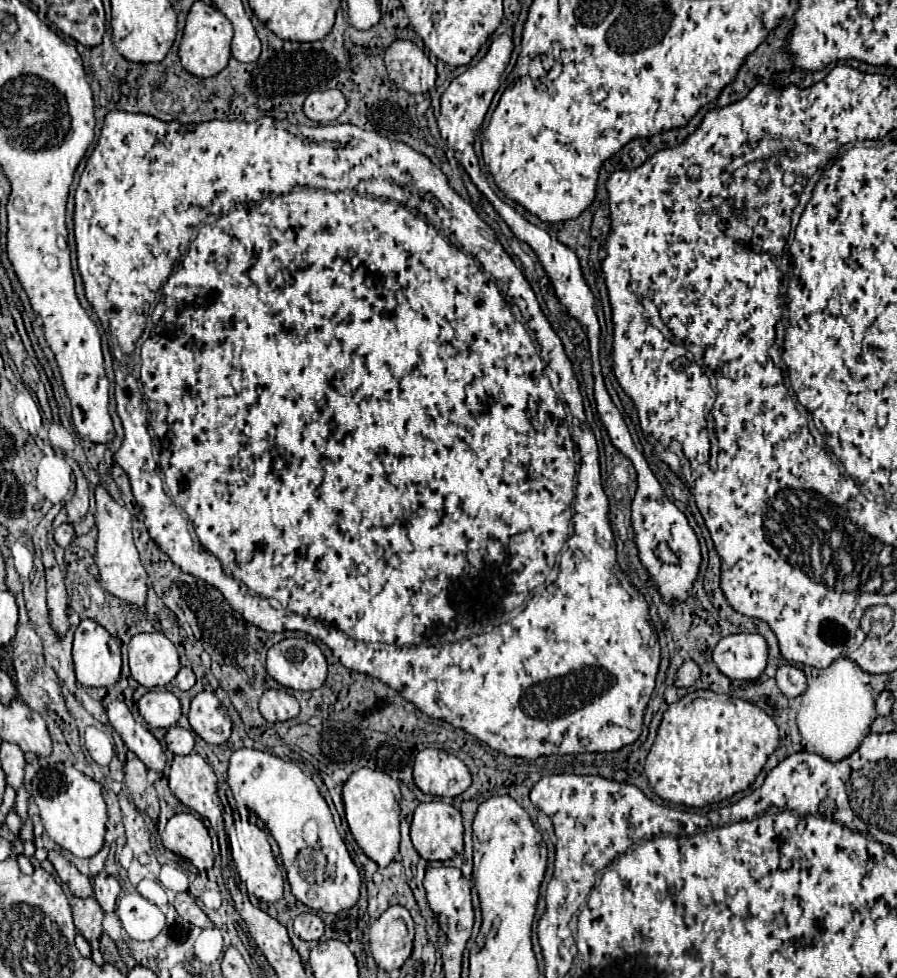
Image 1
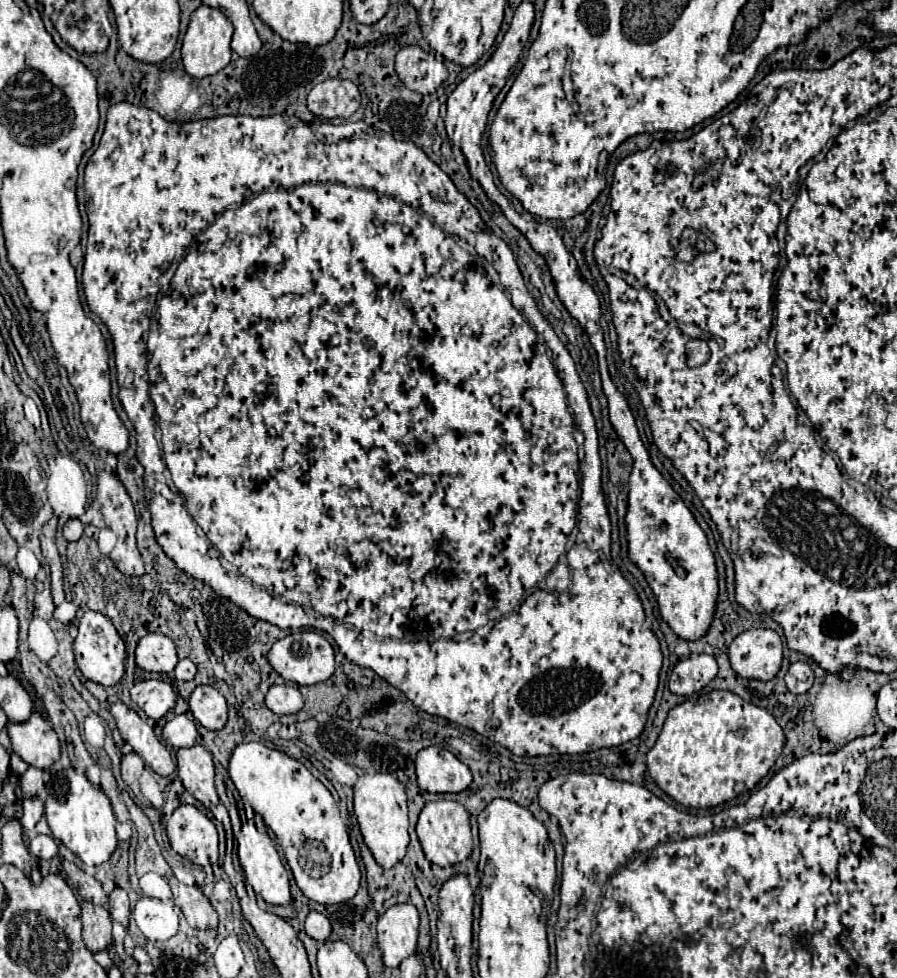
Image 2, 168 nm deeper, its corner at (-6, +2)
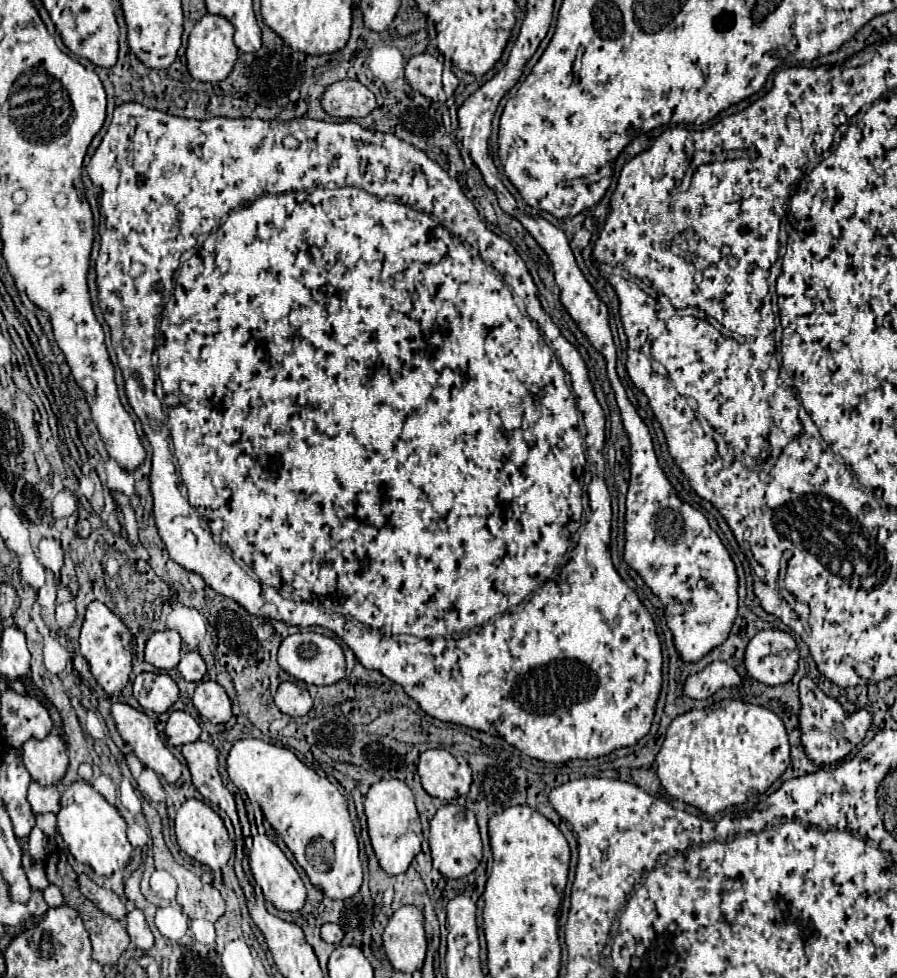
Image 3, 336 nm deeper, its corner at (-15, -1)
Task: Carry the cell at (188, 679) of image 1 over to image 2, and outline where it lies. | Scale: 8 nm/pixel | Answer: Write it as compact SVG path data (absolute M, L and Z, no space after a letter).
M181 659L175 667L175 679L177 681L191 681L195 677L195 673L197 673L197 669L189 659Z

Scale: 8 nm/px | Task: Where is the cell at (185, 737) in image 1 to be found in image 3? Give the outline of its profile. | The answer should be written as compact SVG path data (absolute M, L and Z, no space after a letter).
M174 710L170 712L168 720L166 720L166 738L168 744L172 746L182 746L188 742L196 742L200 736L200 726L198 722L184 710Z

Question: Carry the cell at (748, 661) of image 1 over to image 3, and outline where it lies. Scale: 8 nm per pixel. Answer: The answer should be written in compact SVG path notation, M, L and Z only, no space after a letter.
M762 630L758 632L744 656L748 674L768 686L786 684L798 668L800 652L796 640L782 630Z

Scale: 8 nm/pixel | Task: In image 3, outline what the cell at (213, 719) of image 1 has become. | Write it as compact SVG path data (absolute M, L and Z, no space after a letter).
M214 680L200 682L192 696L192 702L198 714L208 718L212 724L228 722L232 716L232 702L224 688Z

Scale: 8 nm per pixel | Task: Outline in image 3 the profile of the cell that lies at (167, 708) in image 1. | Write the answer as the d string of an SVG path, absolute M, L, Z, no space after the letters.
M142 672L134 678L134 698L144 710L168 712L178 700L178 686L168 674Z

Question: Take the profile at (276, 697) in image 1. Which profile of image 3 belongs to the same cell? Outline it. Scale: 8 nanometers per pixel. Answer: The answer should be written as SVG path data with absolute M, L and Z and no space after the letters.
M282 682L274 694L274 704L280 708L280 712L296 718L310 712L312 698L304 686L294 682Z

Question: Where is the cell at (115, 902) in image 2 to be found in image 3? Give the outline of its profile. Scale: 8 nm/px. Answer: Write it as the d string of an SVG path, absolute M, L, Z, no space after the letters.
M132 908L132 910L128 912L126 928L128 928L128 936L130 936L132 944L134 944L138 950L148 952L148 950L154 946L154 936L152 936L152 932L150 932L146 920L144 920L142 910Z

